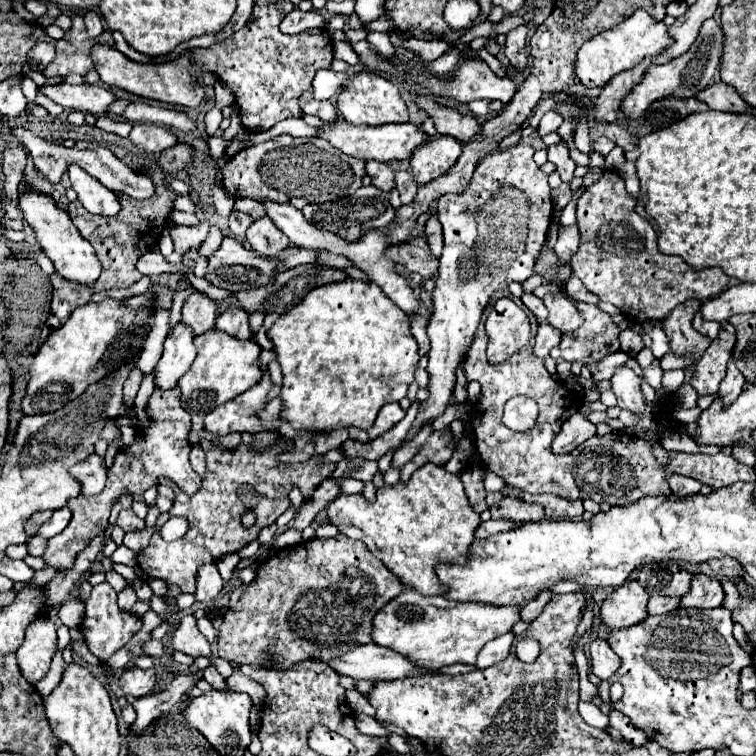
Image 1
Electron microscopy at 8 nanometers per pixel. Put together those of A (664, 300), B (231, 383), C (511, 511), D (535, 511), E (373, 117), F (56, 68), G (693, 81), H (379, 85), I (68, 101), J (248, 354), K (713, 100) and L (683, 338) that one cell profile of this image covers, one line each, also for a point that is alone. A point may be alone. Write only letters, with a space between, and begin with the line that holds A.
A
B J
C D
E H
F
G
I
K
L

